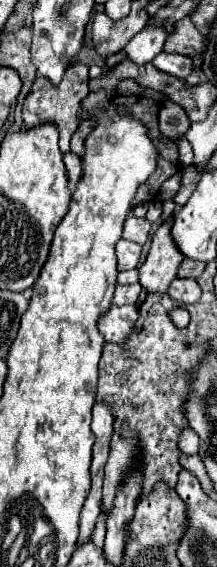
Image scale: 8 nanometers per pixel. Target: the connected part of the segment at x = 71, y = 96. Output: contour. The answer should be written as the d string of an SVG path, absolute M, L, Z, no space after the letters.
M76 62L68 66L68 72L64 74L64 80L60 82L60 86L52 86L48 84L48 80L44 78L36 78L32 92L26 96L24 108L22 108L22 118L26 128L34 128L40 124L56 124L56 128L60 130L60 150L62 154L70 152L70 138L76 132L80 120L80 100L88 94L88 66Z

